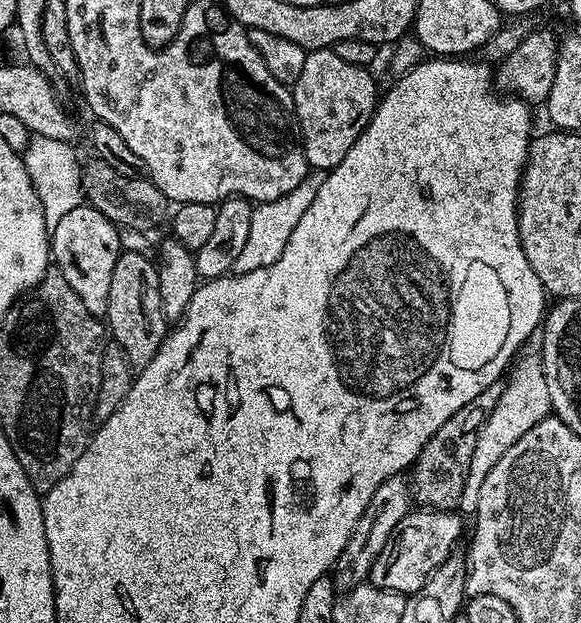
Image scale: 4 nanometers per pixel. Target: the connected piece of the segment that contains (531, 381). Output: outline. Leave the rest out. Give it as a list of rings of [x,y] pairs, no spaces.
[[[522,351],[517,354],[502,385],[500,399],[496,403],[492,415],[488,415],[488,419],[476,439],[476,451],[472,451],[472,467],[468,467],[464,495],[460,495],[460,509],[463,514],[473,514],[477,509],[480,499],[480,483],[484,483],[484,475],[488,475],[488,471],[492,471],[492,467],[496,467],[496,459],[500,459],[500,455],[504,455],[504,451],[508,451],[508,447],[512,447],[514,438],[519,437],[523,431],[536,427],[538,421],[542,421],[548,416],[548,398],[542,358],[537,352],[526,352]]]

